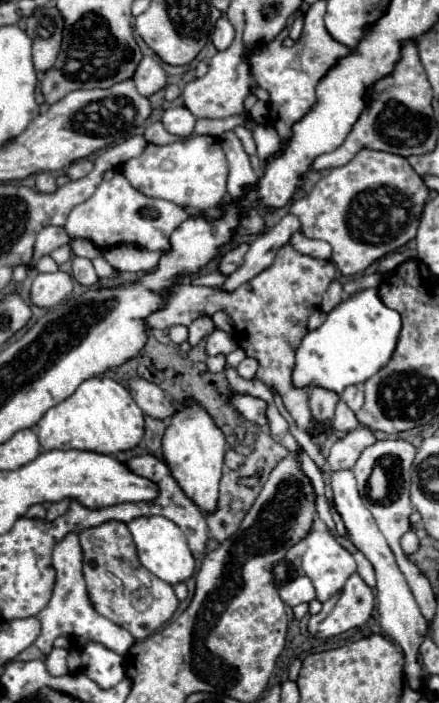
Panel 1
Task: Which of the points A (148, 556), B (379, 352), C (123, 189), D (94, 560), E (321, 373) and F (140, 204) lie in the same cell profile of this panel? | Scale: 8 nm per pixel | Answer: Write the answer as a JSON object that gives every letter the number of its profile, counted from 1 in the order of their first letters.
{"A":1,"B":2,"C":3,"D":4,"E":2,"F":3}

